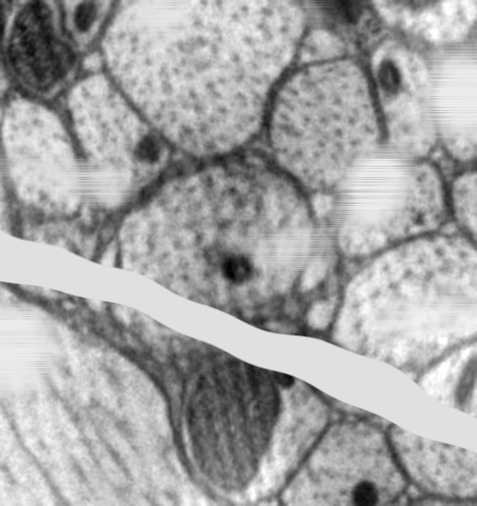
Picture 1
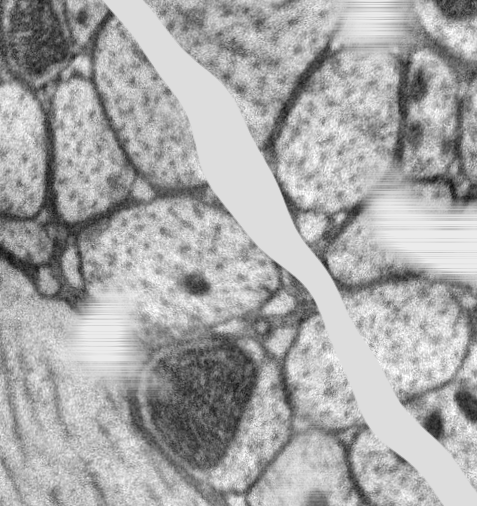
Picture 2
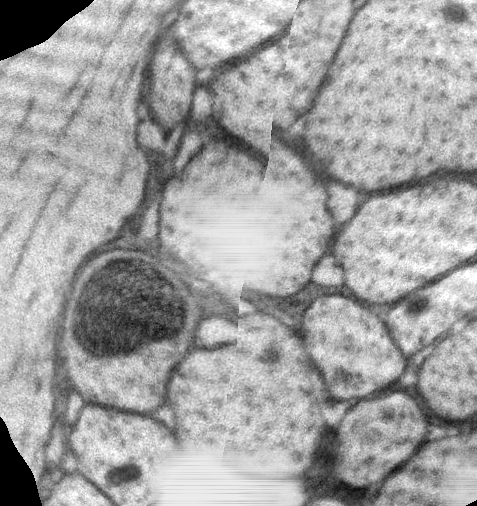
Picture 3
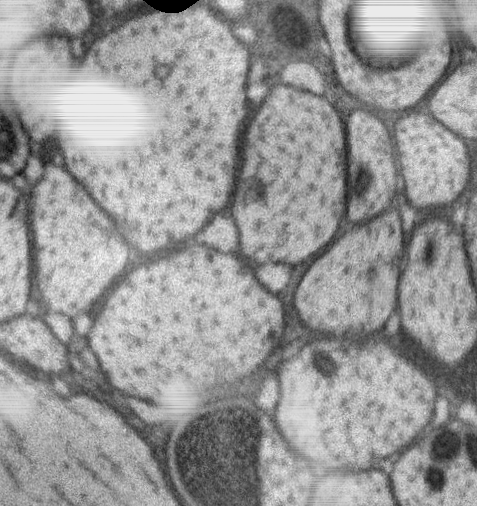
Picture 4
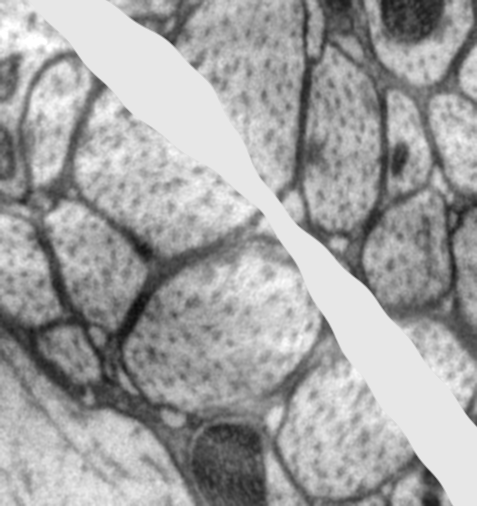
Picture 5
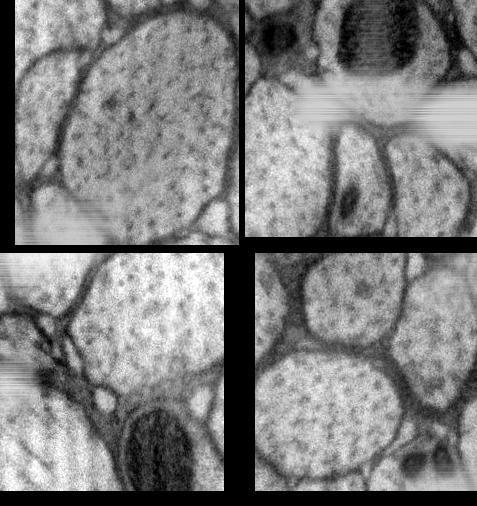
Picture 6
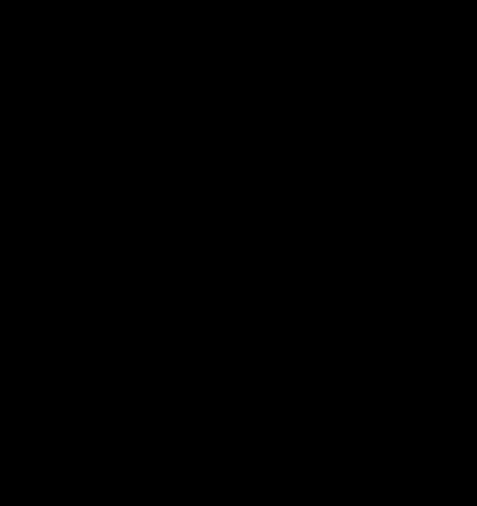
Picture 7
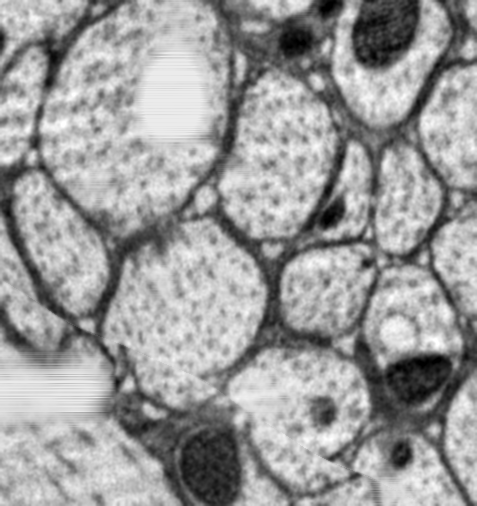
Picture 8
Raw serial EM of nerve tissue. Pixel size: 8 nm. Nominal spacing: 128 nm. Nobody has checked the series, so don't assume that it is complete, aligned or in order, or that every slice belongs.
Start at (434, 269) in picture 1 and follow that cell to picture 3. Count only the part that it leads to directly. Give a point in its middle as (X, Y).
(251, 394)

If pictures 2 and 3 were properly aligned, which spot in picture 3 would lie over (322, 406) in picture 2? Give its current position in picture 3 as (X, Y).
(210, 428)

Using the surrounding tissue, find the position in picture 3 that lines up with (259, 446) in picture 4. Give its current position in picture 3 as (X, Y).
(141, 335)

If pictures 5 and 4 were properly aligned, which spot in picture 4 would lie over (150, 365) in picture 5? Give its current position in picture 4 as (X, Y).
(124, 362)

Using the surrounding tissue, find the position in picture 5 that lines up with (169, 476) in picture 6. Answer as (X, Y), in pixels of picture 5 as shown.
(239, 498)

